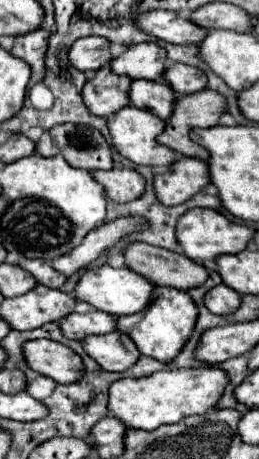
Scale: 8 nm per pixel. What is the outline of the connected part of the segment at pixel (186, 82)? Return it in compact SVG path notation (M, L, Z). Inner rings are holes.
M175 63L169 65L163 73L163 81L181 97L181 95L189 95L189 93L197 93L203 91L207 85L207 79L203 75L203 71L183 65L183 63Z

